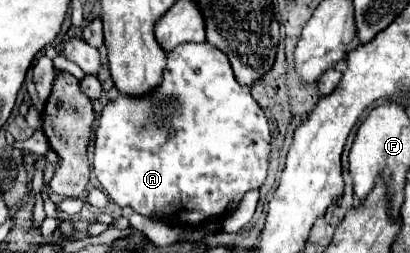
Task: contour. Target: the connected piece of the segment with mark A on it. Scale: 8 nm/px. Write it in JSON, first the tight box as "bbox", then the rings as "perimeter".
{"bbox":[94,41,270,225],"perimeter":[[[208,41],[204,43],[196,43],[196,45],[178,45],[172,53],[168,53],[168,63],[164,69],[164,81],[160,87],[156,87],[156,91],[144,95],[144,97],[128,97],[128,95],[118,95],[118,99],[114,103],[108,103],[100,115],[100,125],[96,131],[96,145],[94,145],[94,173],[96,179],[100,181],[104,193],[118,203],[120,207],[132,207],[136,209],[140,215],[152,217],[152,219],[168,219],[168,221],[180,221],[186,225],[200,225],[202,221],[210,219],[210,217],[222,217],[228,211],[234,211],[238,207],[238,203],[242,201],[244,193],[250,189],[260,189],[260,185],[266,179],[266,169],[270,163],[270,127],[268,127],[268,119],[264,115],[264,111],[260,109],[260,105],[254,101],[254,97],[250,95],[250,89],[244,89],[232,73],[230,61],[228,57],[214,45],[210,45]]]}

